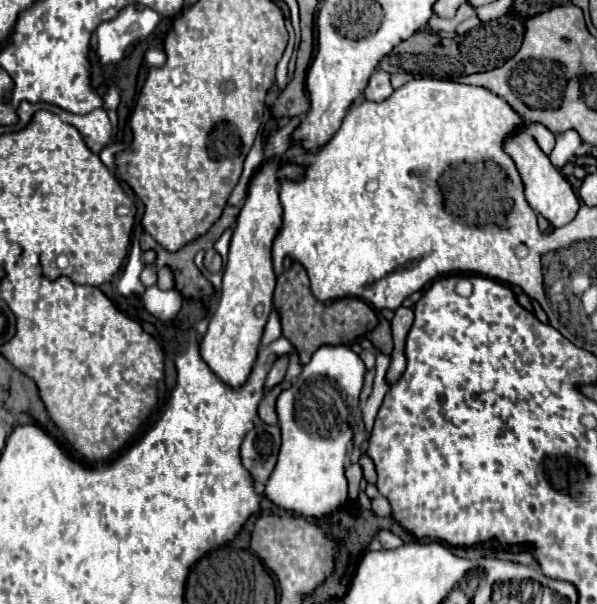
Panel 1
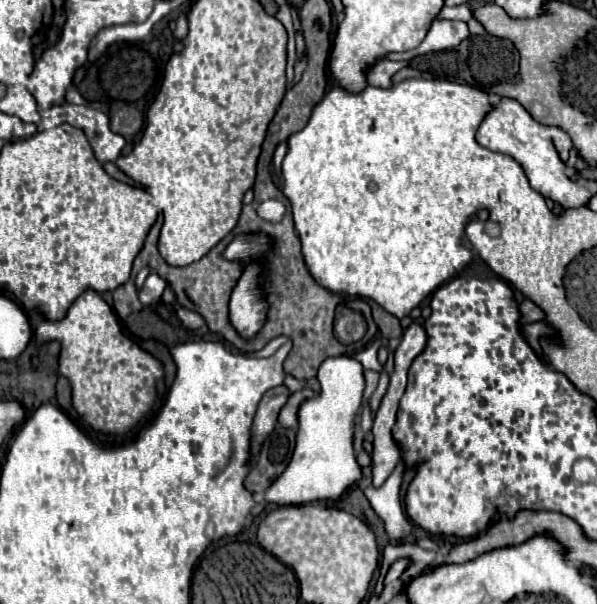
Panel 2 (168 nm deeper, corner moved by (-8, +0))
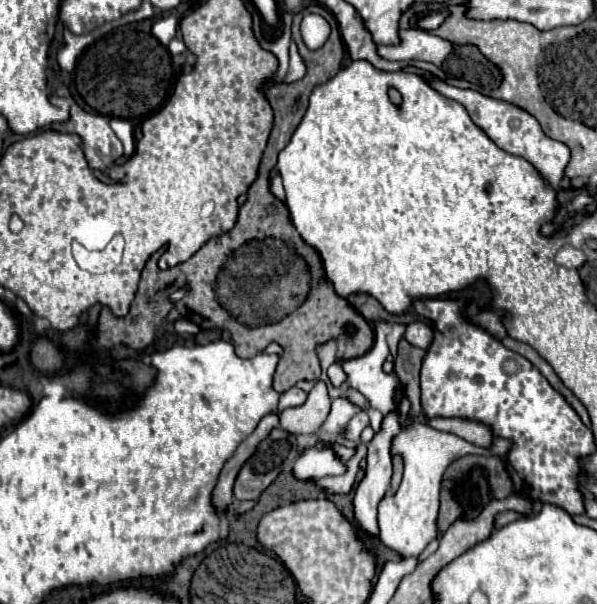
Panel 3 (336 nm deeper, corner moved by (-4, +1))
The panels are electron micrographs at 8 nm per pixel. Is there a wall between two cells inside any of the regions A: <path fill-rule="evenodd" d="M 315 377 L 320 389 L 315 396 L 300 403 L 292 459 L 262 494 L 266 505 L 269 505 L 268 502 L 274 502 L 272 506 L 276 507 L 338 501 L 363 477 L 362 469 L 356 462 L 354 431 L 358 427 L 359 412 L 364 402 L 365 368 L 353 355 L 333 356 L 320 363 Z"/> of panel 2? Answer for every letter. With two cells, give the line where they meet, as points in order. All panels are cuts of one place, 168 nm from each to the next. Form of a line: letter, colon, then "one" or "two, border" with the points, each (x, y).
A: one

